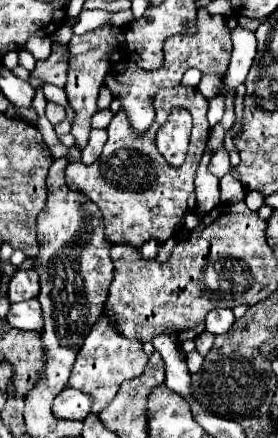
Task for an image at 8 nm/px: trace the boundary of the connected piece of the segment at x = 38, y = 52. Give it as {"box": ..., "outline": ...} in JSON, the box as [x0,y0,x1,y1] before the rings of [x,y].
{"box":[27,37,52,60],"outline":[[[36,37],[29,38],[27,48],[33,52],[33,56],[37,60],[47,60],[51,56],[52,41],[50,37]]]}

